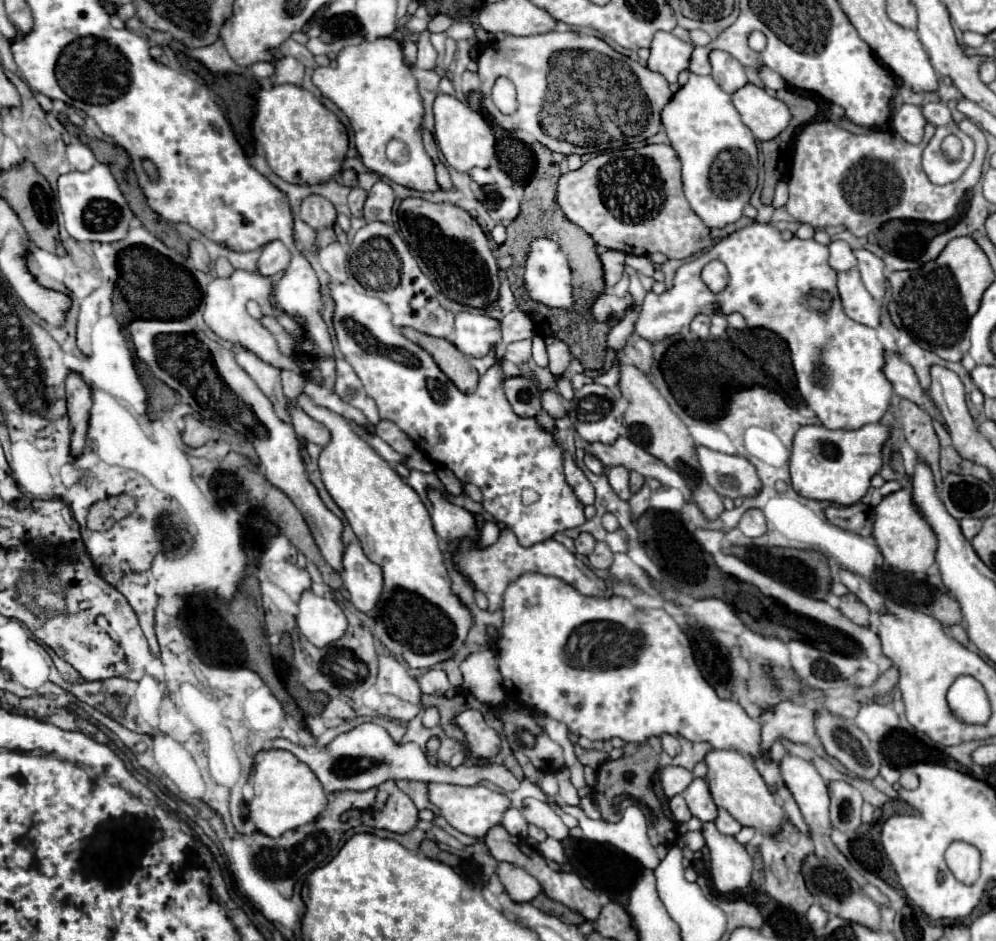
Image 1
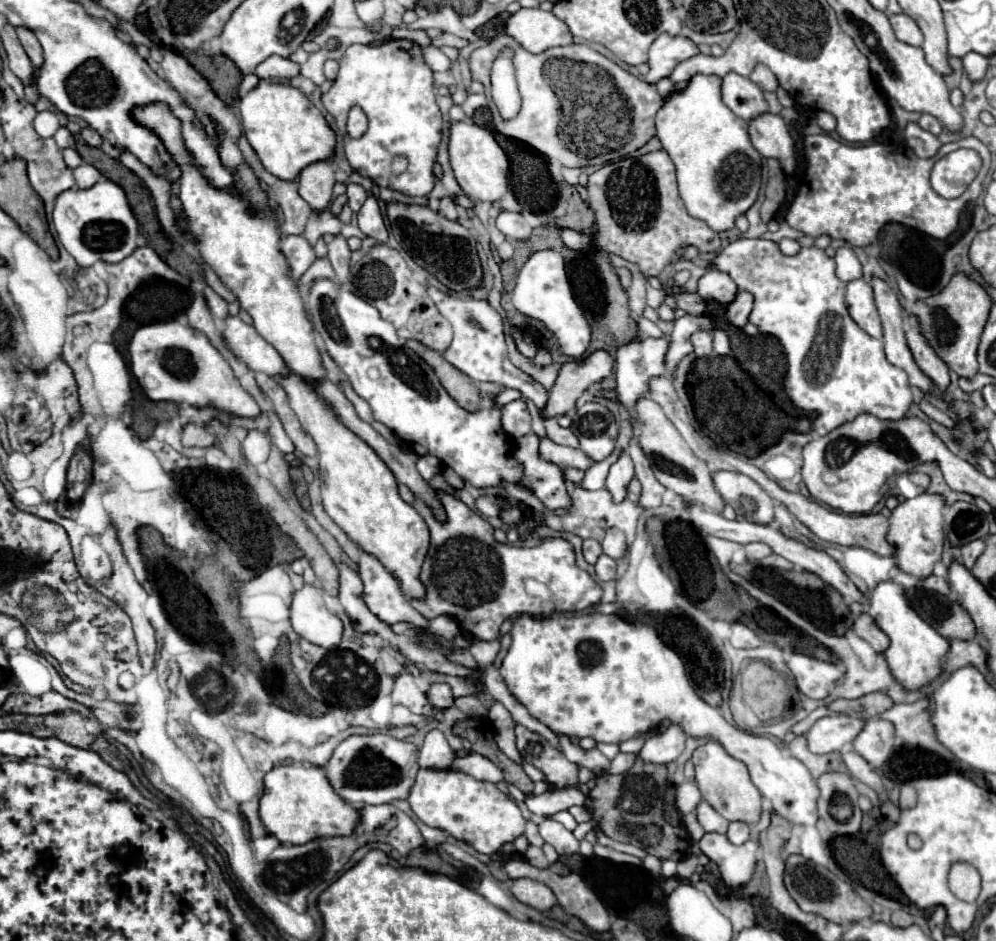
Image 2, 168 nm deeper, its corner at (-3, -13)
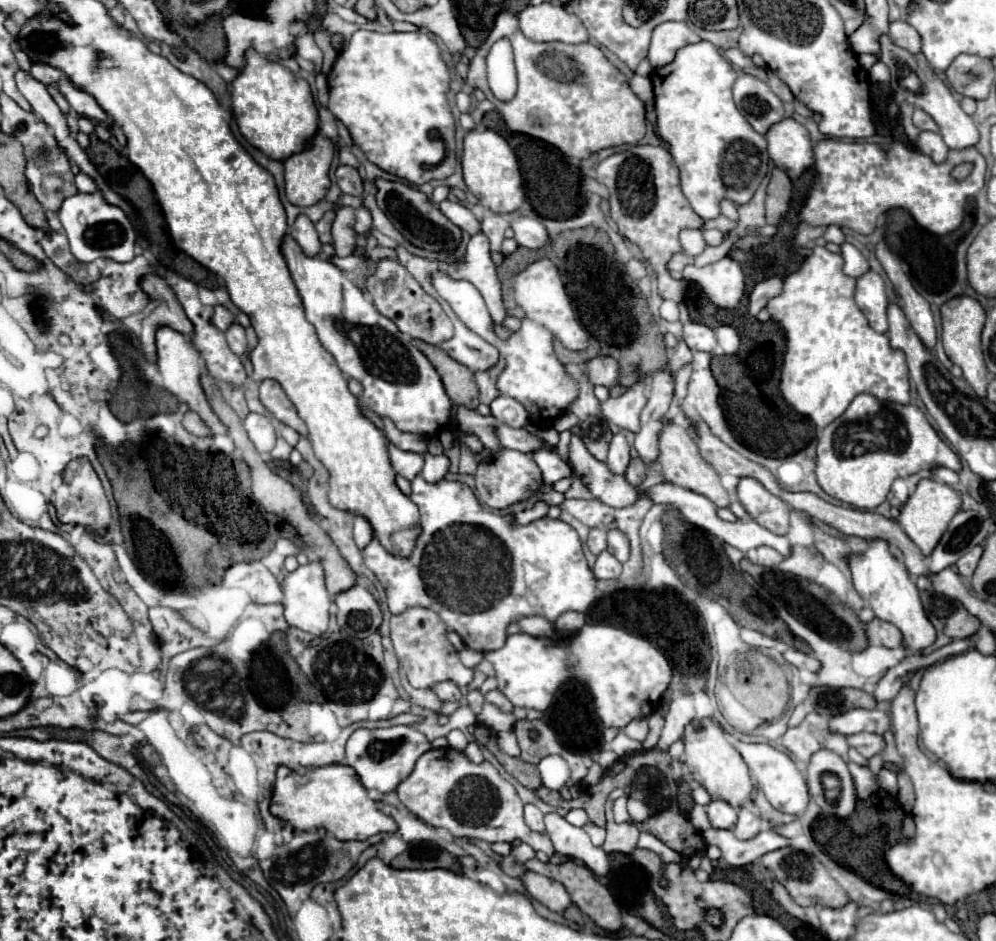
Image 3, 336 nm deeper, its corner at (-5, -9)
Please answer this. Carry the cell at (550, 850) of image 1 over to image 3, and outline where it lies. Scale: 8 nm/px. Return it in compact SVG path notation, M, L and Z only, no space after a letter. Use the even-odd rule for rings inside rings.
M444 747L430 749L418 761L414 771L396 787L400 803L418 819L432 827L442 827L452 837L484 839L488 843L514 839L528 843L534 851L544 851L552 857L554 847L546 833L536 833L524 823L524 803L516 789L500 777L490 761L472 763L462 751Z

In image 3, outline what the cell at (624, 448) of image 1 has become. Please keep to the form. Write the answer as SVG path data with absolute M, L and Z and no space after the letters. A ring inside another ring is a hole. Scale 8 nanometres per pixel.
M496 425L494 433L496 433L500 445L506 449L530 453L530 449L538 449L538 445L542 445L540 439L530 437L530 433L526 433L526 429L512 429L508 425Z

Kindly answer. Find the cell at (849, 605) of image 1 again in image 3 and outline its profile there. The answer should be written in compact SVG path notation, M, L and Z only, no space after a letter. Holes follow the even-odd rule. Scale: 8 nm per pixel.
M872 619L866 625L866 633L870 637L870 645L882 645L882 647L900 647L904 643L902 631L898 627L894 627L892 623L880 621L880 619Z

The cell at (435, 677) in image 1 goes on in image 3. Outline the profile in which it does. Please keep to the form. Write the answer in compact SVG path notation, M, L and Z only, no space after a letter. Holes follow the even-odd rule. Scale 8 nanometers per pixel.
M442 681L442 683L434 685L432 689L434 689L434 693L436 693L442 701L460 701L460 699L462 699L462 693L460 693L458 685L452 683L452 681Z

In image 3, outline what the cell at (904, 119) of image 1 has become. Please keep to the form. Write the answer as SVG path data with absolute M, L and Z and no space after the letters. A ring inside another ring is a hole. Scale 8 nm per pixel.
M922 131L920 137L918 137L918 141L916 141L916 147L924 155L928 155L934 163L944 163L946 161L948 149L946 149L946 143L942 141L942 137L938 133Z

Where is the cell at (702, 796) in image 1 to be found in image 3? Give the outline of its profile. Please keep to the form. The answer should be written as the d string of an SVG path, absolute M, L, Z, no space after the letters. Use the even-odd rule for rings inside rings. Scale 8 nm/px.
M712 801L708 807L708 817L712 821L712 827L718 829L734 829L736 827L736 819L738 819L738 809L732 807L726 801Z

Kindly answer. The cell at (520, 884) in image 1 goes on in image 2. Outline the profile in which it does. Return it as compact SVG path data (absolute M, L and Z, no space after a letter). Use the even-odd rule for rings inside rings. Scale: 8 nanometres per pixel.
M514 879L510 881L510 893L524 905L538 909L538 911L548 911L554 903L556 897L552 889L548 889L544 883L538 883L534 879Z

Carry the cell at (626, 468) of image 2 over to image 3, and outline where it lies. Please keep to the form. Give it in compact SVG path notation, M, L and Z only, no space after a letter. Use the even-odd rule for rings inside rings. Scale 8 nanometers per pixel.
M614 433L612 441L610 441L610 453L608 453L606 465L608 465L614 473L624 475L628 463L630 463L630 445L628 445L624 433Z

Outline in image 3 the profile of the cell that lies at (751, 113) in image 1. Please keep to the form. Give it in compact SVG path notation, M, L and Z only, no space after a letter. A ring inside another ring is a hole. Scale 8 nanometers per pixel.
M782 119L770 133L766 133L768 155L774 165L798 179L806 169L814 167L814 151L808 129L794 119Z

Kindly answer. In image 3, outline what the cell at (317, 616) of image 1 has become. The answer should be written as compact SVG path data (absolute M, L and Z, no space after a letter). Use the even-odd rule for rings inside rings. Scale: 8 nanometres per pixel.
M310 561L306 565L298 565L298 569L286 573L282 579L282 605L284 605L284 617L290 627L308 631L312 635L322 635L328 629L328 609L330 609L330 595L324 585L324 569L318 561Z

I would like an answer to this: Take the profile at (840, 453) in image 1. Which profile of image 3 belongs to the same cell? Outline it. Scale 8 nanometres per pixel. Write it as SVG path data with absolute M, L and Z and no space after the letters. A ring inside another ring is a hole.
M860 393L836 421L822 429L816 451L820 487L830 497L858 509L876 509L884 503L896 477L908 477L934 467L960 471L958 455L938 437L916 405L880 403L880 399L868 393Z

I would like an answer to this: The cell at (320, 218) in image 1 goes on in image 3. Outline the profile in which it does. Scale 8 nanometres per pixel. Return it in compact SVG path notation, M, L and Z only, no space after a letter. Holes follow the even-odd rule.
M320 131L310 139L310 147L308 149L302 149L300 153L294 153L290 155L288 159L284 159L284 181L286 181L286 199L292 203L292 205L298 205L298 207L310 207L318 201L324 199L328 187L330 187L330 179L328 179L328 173L330 173L330 165L332 165L332 159L334 159L334 141L324 137Z

